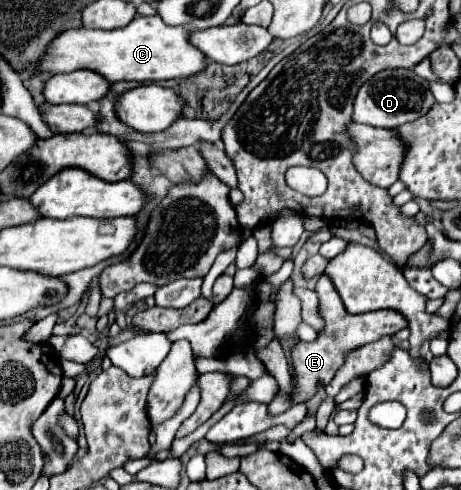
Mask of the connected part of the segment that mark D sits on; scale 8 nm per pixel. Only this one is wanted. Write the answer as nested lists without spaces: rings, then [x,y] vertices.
[[[395,68],[381,70],[371,80],[367,80],[353,102],[353,122],[369,124],[375,128],[397,128],[405,122],[411,122],[429,112],[433,106],[433,94],[429,92],[429,82],[419,78],[413,70]]]

